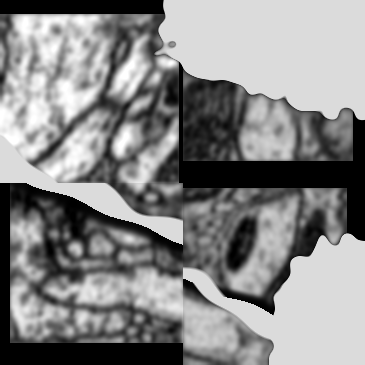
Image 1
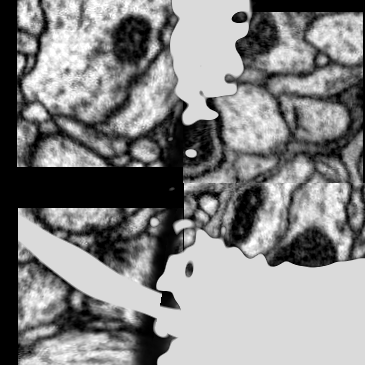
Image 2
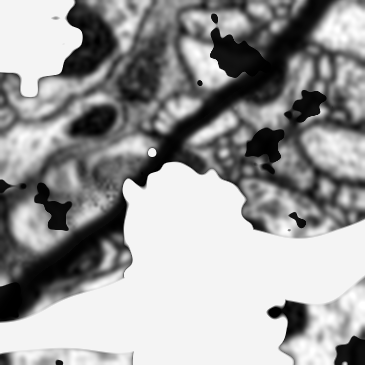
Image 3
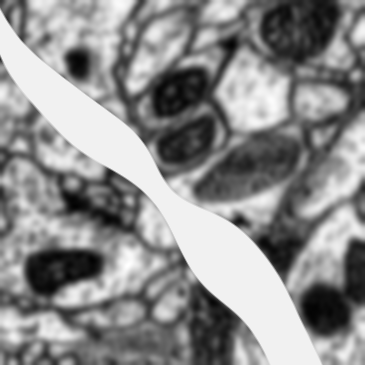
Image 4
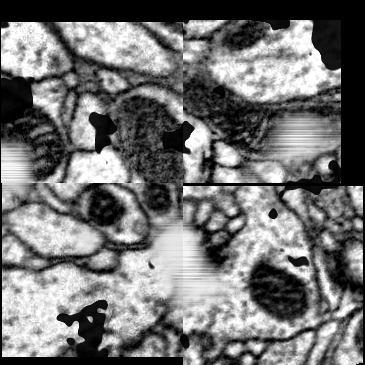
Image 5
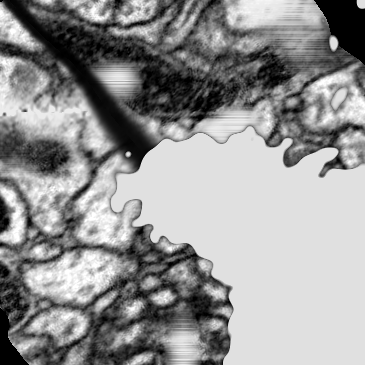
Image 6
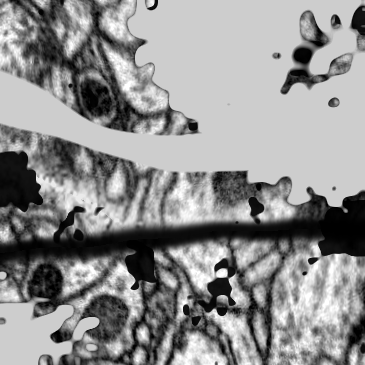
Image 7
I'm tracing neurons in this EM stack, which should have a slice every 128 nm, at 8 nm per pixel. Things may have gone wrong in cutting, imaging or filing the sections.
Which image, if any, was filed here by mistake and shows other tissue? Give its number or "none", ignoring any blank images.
none

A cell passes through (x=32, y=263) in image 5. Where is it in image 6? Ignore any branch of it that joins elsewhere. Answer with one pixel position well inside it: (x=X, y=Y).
(x=67, y=324)

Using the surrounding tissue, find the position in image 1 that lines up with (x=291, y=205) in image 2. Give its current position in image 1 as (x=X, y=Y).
(x=291, y=229)

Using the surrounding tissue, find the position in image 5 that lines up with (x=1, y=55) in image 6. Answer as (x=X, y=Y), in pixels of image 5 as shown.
(x=42, y=34)

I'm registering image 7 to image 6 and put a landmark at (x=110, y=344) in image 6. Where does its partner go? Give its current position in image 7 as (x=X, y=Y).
(x=57, y=14)

